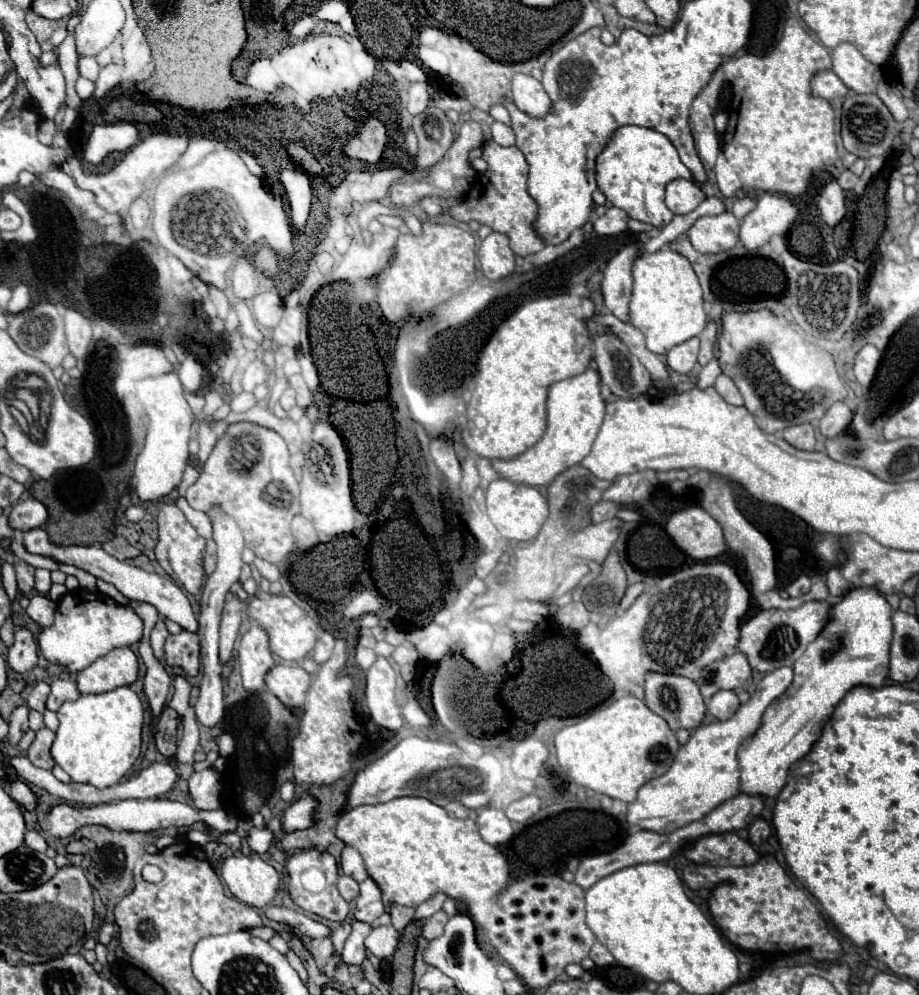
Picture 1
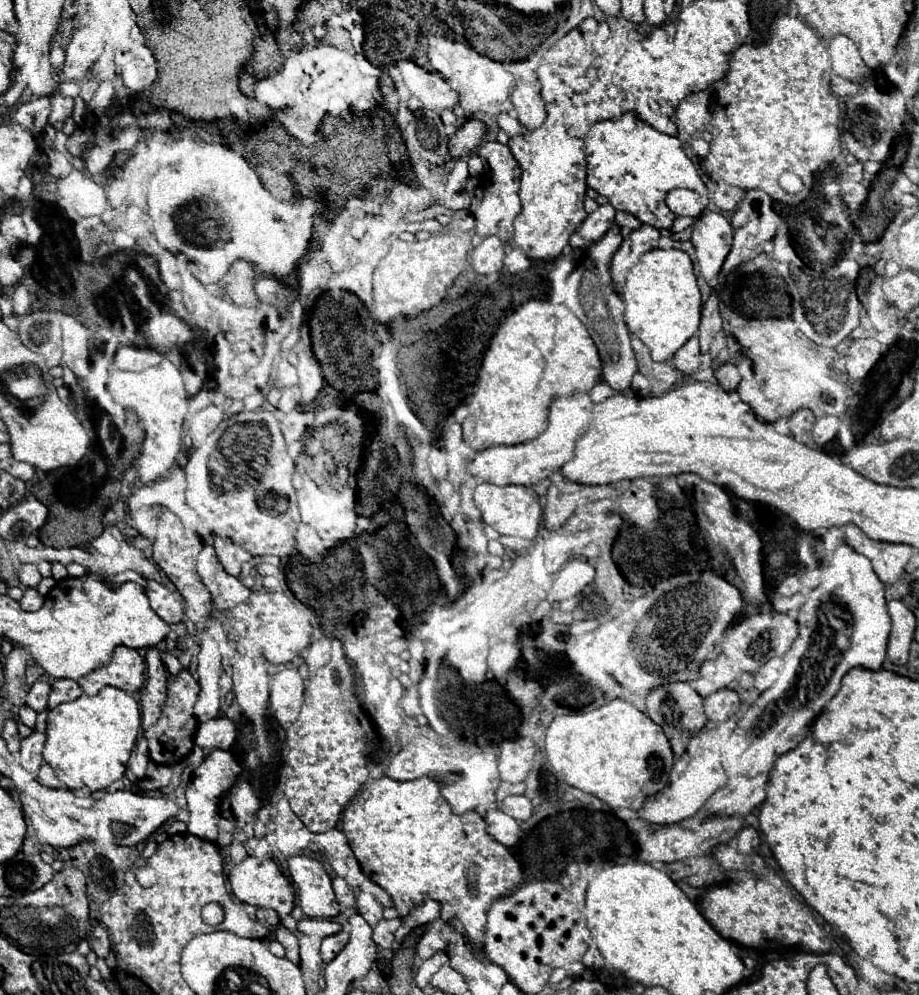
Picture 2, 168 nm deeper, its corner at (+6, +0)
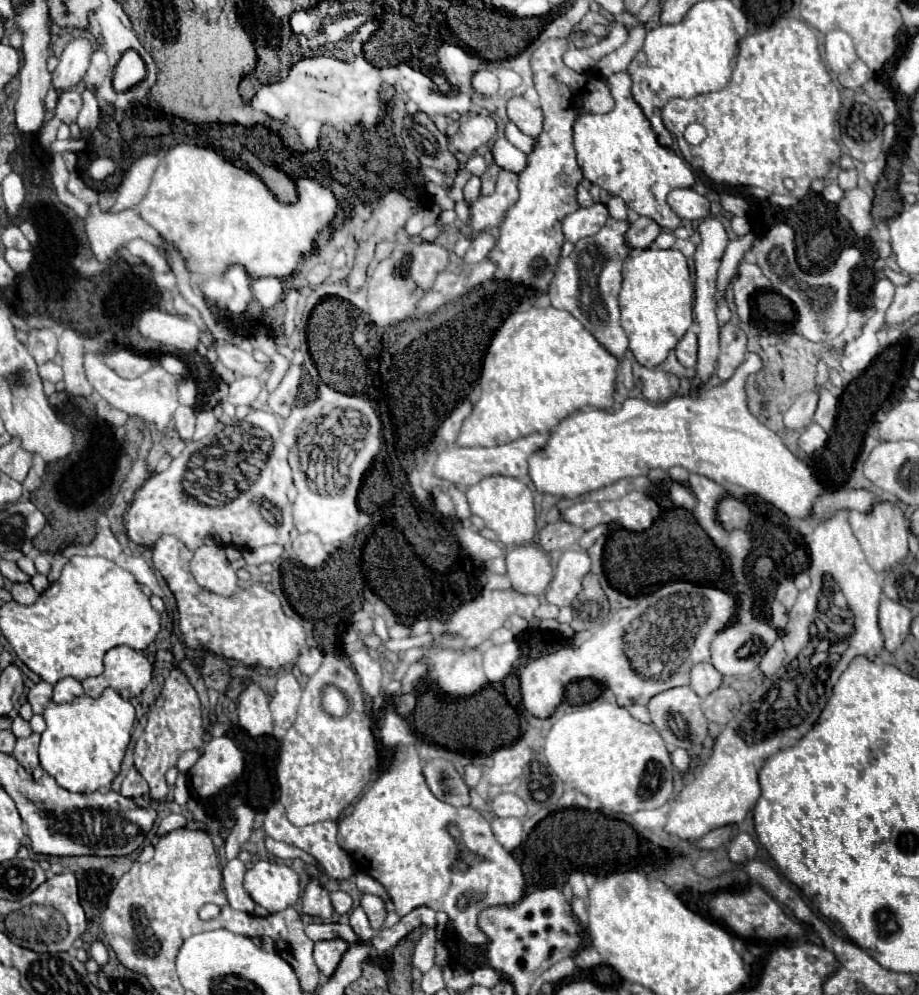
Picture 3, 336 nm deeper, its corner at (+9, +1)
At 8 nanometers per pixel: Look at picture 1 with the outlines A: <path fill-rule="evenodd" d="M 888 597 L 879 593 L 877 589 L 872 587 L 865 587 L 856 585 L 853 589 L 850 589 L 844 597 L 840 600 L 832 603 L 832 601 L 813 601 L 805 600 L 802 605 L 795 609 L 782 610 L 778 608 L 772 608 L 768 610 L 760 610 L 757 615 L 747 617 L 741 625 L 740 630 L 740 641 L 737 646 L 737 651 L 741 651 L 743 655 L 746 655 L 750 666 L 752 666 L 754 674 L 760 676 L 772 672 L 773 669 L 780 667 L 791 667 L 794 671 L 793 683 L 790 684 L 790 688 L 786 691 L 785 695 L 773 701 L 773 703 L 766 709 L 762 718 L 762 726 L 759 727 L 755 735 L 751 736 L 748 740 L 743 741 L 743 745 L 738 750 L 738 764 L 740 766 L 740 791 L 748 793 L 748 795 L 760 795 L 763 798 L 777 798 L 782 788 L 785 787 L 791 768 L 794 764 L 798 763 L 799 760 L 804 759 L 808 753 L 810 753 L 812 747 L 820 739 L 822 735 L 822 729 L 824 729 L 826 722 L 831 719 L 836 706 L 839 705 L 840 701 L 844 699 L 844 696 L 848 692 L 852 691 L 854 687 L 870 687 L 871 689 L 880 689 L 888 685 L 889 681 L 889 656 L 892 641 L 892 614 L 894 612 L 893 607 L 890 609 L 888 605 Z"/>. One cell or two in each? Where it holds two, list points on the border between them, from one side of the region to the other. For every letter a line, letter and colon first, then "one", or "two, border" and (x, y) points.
A: two, border (833, 603), (829, 610), (826, 624), (793, 663), (793, 667)

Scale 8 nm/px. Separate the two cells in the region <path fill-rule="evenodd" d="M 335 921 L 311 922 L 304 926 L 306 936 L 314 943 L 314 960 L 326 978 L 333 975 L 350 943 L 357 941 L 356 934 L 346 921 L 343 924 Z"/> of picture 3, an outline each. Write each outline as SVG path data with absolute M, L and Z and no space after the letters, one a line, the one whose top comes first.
M336 919L323 922L311 922L304 926L304 932L313 943L322 940L333 940L333 938L343 938L347 943L357 941L356 934L346 921L343 921L343 924L335 921Z
M333 938L333 940L322 940L314 943L313 957L319 971L329 978L337 968L344 953L348 951L347 943L343 938Z

